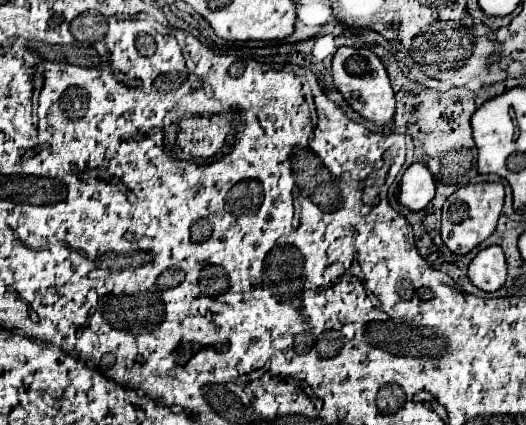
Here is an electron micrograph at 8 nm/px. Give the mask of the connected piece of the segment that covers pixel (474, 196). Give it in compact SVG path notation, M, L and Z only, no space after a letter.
M477 183L457 189L453 195L447 197L443 205L443 219L441 219L441 239L443 243L457 255L467 255L479 243L483 243L497 227L497 219L503 209L503 185L501 183Z

